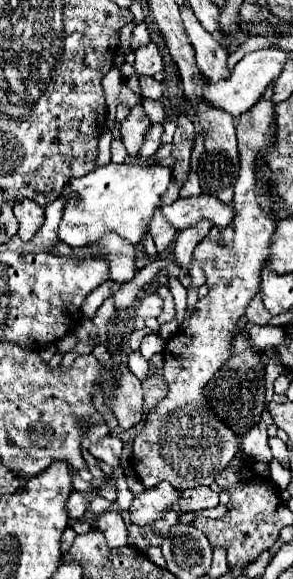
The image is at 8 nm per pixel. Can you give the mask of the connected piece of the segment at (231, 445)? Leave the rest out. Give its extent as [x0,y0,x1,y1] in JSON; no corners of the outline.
[133,87,275,491]

